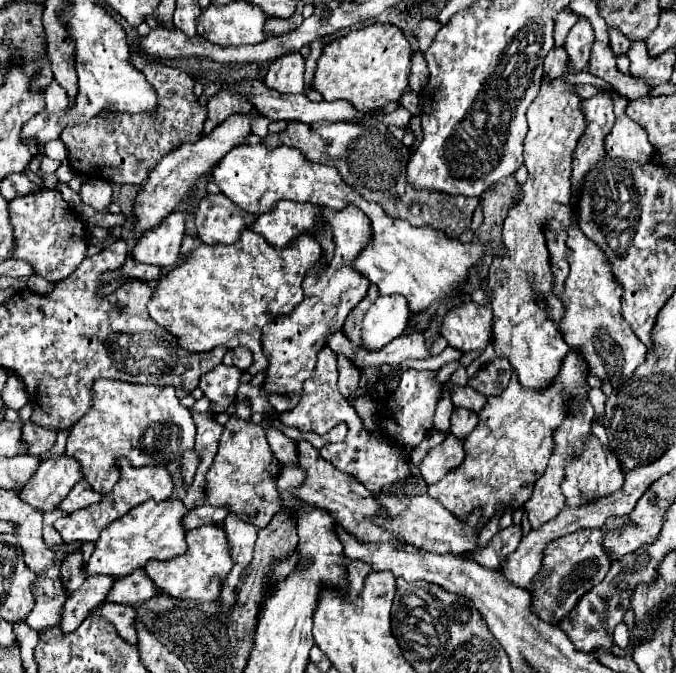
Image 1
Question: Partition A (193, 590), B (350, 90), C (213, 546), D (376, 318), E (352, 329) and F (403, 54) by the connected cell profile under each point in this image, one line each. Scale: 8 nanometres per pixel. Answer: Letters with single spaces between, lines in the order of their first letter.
A C
B F
D
E

